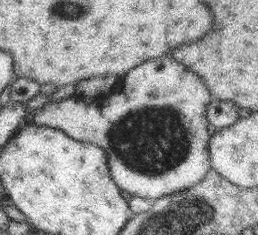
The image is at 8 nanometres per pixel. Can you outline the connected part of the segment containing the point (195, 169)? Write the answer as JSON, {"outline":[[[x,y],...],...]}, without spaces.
{"outline":[[[172,55],[146,61],[130,71],[130,83],[119,83],[107,96],[90,104],[76,96],[48,102],[38,109],[31,123],[53,127],[63,131],[72,139],[92,142],[106,152],[110,176],[114,183],[131,196],[156,200],[180,190],[190,189],[208,173],[211,168],[208,143],[208,118],[206,105],[212,101],[208,87],[186,69]]]}

